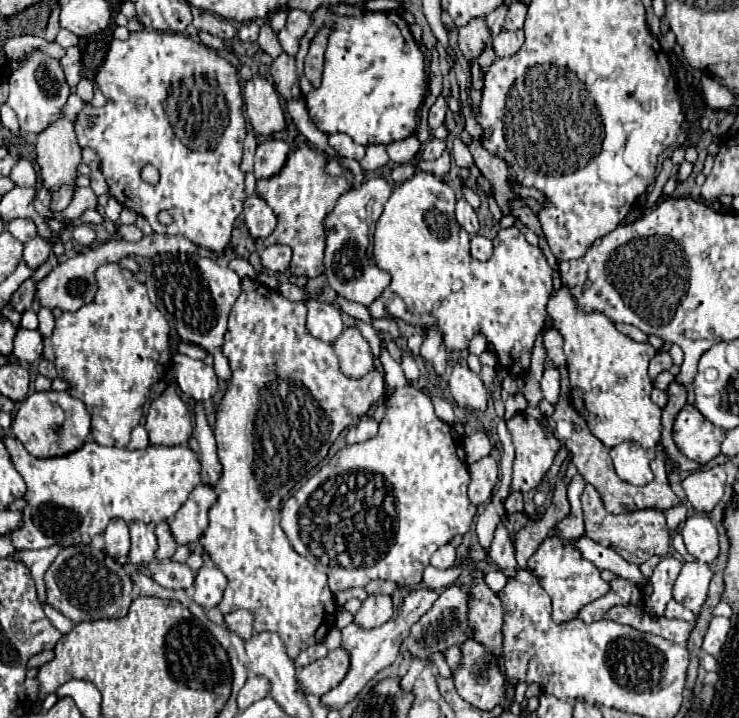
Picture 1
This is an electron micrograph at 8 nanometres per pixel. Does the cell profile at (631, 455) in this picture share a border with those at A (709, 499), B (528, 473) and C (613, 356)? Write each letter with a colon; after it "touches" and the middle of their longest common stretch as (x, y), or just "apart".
A: apart
B: apart
C: touches (628, 441)

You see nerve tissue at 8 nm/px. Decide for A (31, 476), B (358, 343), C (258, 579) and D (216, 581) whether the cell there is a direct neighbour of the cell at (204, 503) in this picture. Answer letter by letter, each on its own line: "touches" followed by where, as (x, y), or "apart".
A: touches (185, 501)
B: apart
C: touches (208, 512)
D: apart

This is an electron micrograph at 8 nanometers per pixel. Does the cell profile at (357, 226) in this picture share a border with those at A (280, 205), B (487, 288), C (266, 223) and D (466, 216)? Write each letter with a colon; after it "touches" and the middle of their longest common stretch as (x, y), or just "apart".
A: touches (325, 228)
B: touches (372, 245)
C: apart
D: apart

